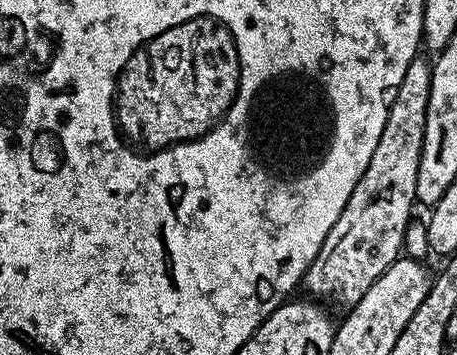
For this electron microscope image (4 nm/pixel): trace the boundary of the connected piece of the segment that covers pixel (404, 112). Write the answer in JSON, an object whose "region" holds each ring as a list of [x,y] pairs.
{"region":[[[415,59],[392,94],[387,123],[383,135],[379,135],[379,147],[375,147],[367,171],[359,179],[355,191],[351,191],[347,207],[343,207],[339,219],[335,219],[335,227],[327,231],[323,247],[304,275],[304,284],[309,284],[310,298],[334,297],[344,307],[351,307],[359,303],[367,287],[371,287],[371,283],[375,283],[375,279],[379,279],[379,275],[402,256],[404,231],[415,208],[416,169],[424,139],[429,77],[430,66]]]}

